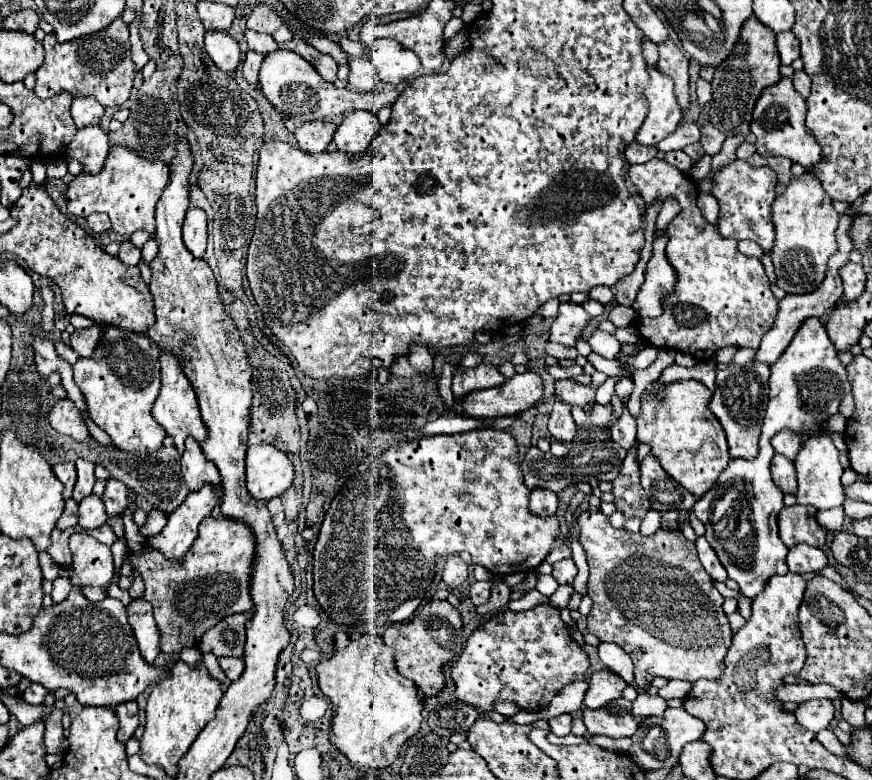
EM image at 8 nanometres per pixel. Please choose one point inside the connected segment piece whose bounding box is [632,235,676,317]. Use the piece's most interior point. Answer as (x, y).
(659, 278)

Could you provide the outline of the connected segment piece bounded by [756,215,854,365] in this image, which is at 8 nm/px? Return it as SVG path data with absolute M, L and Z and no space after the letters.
M840 215L840 225L836 229L836 237L838 237L838 253L830 259L828 263L828 275L824 279L824 283L808 293L808 295L784 295L778 303L778 315L776 315L776 323L774 327L764 335L760 349L756 351L756 359L758 361L766 361L766 363L776 363L776 359L786 351L786 347L790 345L792 337L796 335L796 331L800 329L800 325L810 319L810 317L822 317L828 309L832 309L836 305L836 301L842 297L842 287L840 287L840 275L838 275L838 267L848 263L848 253L854 249L852 247L852 239L848 237L848 227L852 227L852 217L848 215Z

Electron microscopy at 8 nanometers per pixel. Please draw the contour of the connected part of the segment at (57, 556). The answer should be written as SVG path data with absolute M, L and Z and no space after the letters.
M70 527L70 529L64 529L64 531L62 529L52 531L52 545L50 545L48 553L56 563L72 565L72 553L68 549L68 537L76 531L80 531L80 527Z

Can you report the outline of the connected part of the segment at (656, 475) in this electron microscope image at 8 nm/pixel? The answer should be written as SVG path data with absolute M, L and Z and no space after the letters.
M650 455L640 463L640 483L656 511L690 511L696 503L696 497L664 473L660 463L656 463Z

